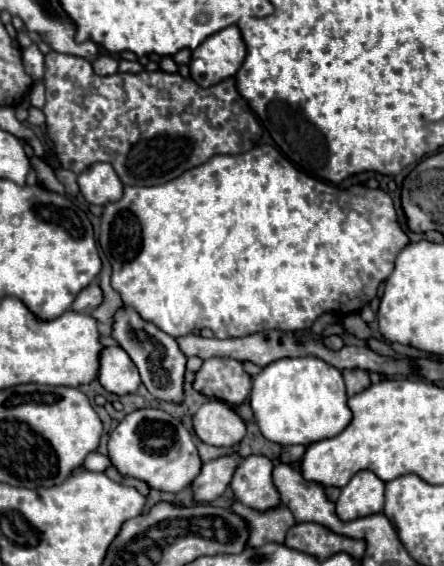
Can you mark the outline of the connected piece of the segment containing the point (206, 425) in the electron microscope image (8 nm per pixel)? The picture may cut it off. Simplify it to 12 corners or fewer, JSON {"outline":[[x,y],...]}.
{"outline":[[223,402],[193,416],[205,444],[229,450],[245,436],[245,422]]}

